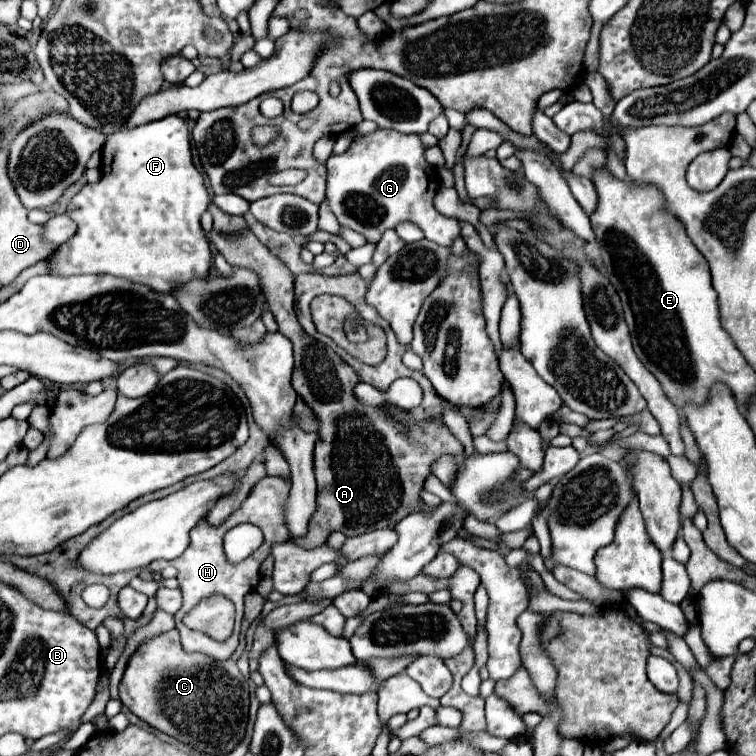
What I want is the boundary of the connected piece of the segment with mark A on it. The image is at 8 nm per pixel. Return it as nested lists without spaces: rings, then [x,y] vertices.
[[[212,229],[206,233],[206,237],[216,245],[216,249],[226,257],[226,261],[230,265],[244,265],[244,267],[256,269],[260,283],[264,285],[264,295],[268,299],[268,307],[278,323],[278,331],[282,335],[286,335],[294,345],[294,361],[296,363],[294,363],[292,387],[296,389],[298,395],[302,395],[302,399],[314,409],[314,413],[320,419],[320,441],[316,443],[316,449],[314,449],[318,509],[312,515],[308,535],[302,539],[296,539],[294,543],[304,549],[314,549],[314,547],[320,547],[332,531],[342,531],[346,537],[352,537],[352,535],[362,535],[372,529],[384,529],[384,527],[394,529],[402,517],[420,511],[424,505],[420,499],[420,491],[424,489],[424,481],[430,475],[432,463],[444,453],[450,453],[454,457],[460,457],[464,453],[458,439],[450,433],[450,429],[442,421],[422,421],[418,425],[410,425],[410,429],[408,429],[404,423],[396,421],[388,413],[388,405],[382,405],[376,409],[360,405],[356,401],[356,397],[352,397],[354,387],[360,381],[356,377],[356,371],[348,363],[344,363],[338,355],[334,355],[334,351],[328,345],[318,343],[314,337],[310,337],[300,327],[300,323],[296,319],[296,311],[294,311],[294,277],[288,271],[288,267],[278,257],[274,257],[256,239],[256,235],[250,229],[244,229],[242,233],[234,233],[234,235],[226,235],[226,233]]]

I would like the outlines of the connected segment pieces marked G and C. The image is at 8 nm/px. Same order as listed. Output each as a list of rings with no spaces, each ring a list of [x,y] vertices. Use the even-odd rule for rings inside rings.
[[[378,129],[364,135],[352,145],[352,151],[332,155],[326,161],[328,185],[326,201],[342,227],[362,233],[370,243],[378,243],[386,229],[398,223],[416,223],[428,241],[450,247],[454,237],[460,235],[456,219],[444,217],[436,211],[432,199],[440,187],[434,167],[424,159],[424,145],[418,135],[404,135],[392,129]],[[360,151],[368,155],[360,155]]]
[[[256,591],[248,593],[244,599],[244,619],[242,619],[242,635],[240,635],[240,647],[236,653],[226,661],[212,661],[210,657],[204,657],[200,653],[184,653],[180,645],[180,635],[176,629],[162,633],[138,647],[138,651],[130,657],[130,663],[126,667],[124,679],[120,683],[120,701],[126,705],[136,717],[146,721],[150,727],[186,743],[202,753],[212,755],[224,755],[230,753],[246,735],[248,725],[248,681],[242,677],[242,673],[236,667],[236,661],[244,649],[244,633],[250,627],[250,623],[260,615],[264,597],[260,597]]]

